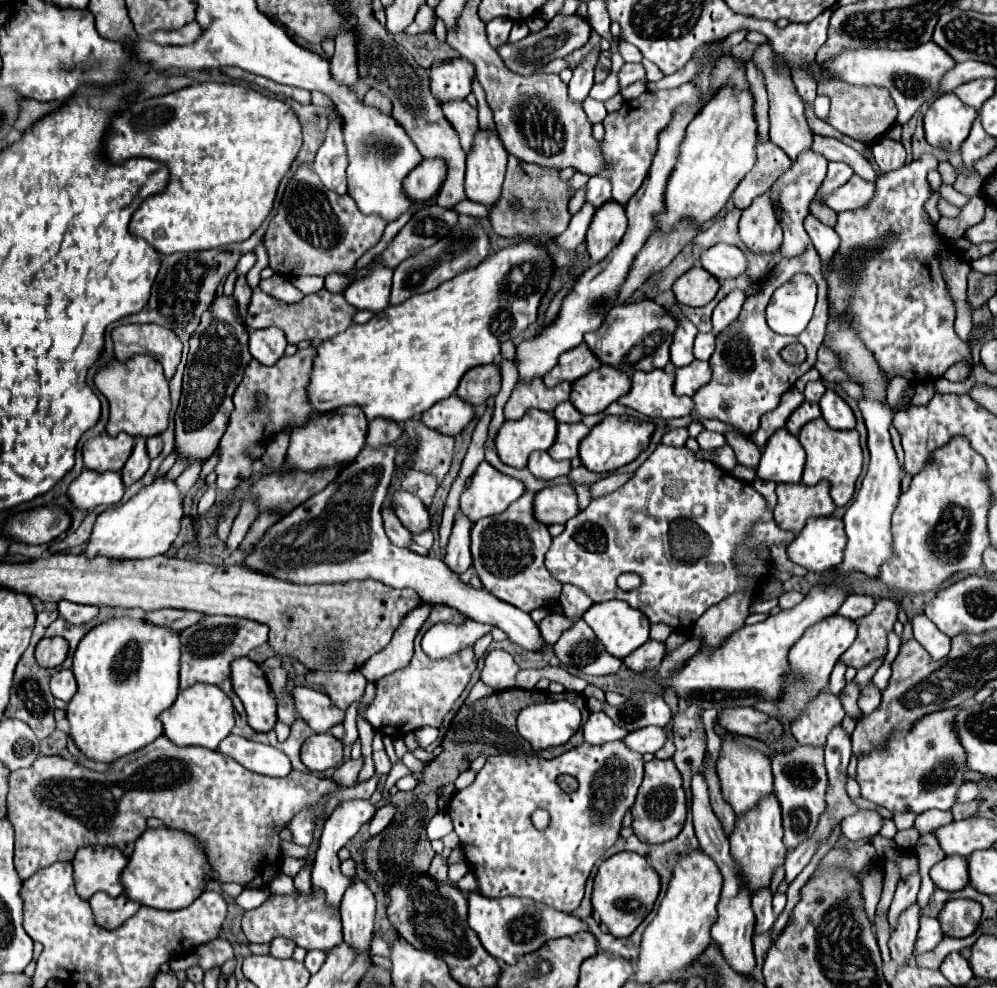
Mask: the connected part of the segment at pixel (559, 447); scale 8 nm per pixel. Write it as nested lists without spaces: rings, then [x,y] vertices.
[[[560,424],[558,426],[558,436],[548,454],[554,460],[572,460],[578,456],[578,446],[580,442],[588,436],[590,428],[586,424]]]

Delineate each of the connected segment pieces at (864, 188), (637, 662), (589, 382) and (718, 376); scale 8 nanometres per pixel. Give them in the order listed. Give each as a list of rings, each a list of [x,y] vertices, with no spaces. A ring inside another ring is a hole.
[[[854,174],[844,186],[836,188],[832,194],[826,196],[826,204],[836,212],[856,210],[868,204],[868,198],[872,198],[872,192],[874,192],[874,184]]]
[[[648,640],[644,648],[638,648],[636,652],[632,652],[632,656],[624,658],[624,664],[632,672],[648,672],[648,670],[656,670],[664,656],[666,656],[666,646],[658,640]]]
[[[604,364],[598,370],[592,370],[590,374],[576,380],[572,386],[574,388],[570,402],[582,414],[598,414],[604,412],[620,396],[628,394],[632,388],[632,380],[626,372]]]
[[[810,246],[808,252],[804,252],[804,256],[800,256],[800,260],[780,258],[778,264],[772,268],[772,276],[768,276],[768,280],[764,280],[764,288],[760,288],[760,294],[746,298],[744,308],[740,312],[740,320],[736,320],[736,324],[732,324],[732,328],[724,330],[722,336],[716,336],[716,352],[710,358],[712,380],[710,380],[710,384],[706,384],[706,388],[700,388],[700,392],[696,392],[696,396],[692,398],[694,400],[694,408],[690,414],[692,422],[720,420],[720,422],[728,422],[728,424],[740,428],[746,434],[752,434],[758,428],[762,414],[766,414],[768,410],[774,410],[780,404],[780,396],[786,390],[790,390],[804,372],[808,372],[812,368],[812,364],[816,362],[816,352],[826,336],[826,324],[828,324],[826,280],[822,278],[822,262],[820,262],[818,252]],[[798,272],[810,274],[818,284],[816,310],[814,310],[814,316],[812,316],[808,328],[800,336],[794,336],[794,338],[780,336],[768,328],[764,310],[766,310],[774,290],[780,288],[782,284],[786,284]],[[794,342],[798,342],[806,348],[806,354],[808,354],[806,362],[790,364],[790,362],[782,360],[780,352],[788,344],[794,344]]]

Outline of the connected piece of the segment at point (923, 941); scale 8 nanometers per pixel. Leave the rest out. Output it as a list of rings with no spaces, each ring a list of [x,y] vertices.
[[[920,916],[920,930],[918,930],[918,940],[916,940],[916,954],[934,950],[944,938],[942,926],[936,918]]]

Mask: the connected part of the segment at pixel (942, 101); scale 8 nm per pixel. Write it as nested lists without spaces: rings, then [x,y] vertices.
[[[954,94],[938,96],[924,116],[926,140],[934,148],[958,150],[970,134],[978,112]]]

